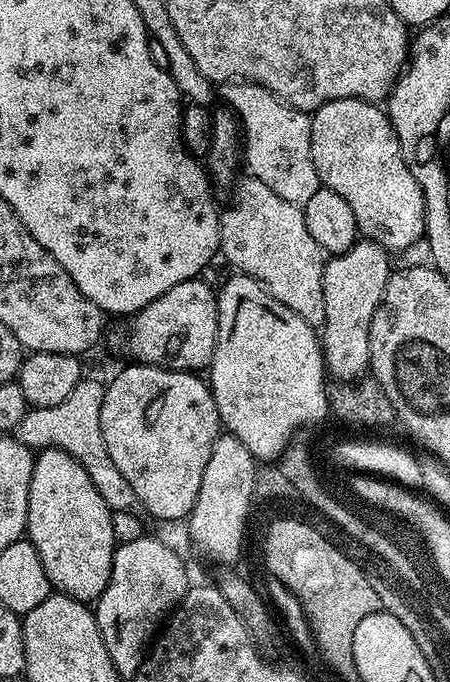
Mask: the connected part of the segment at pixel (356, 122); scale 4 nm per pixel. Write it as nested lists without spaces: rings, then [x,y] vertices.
[[[354,98],[328,100],[312,117],[312,157],[318,170],[321,185],[334,194],[342,194],[350,210],[354,210],[356,231],[365,241],[372,241],[378,247],[395,254],[408,248],[416,239],[425,235],[424,231],[424,191],[420,183],[410,174],[402,158],[400,143],[392,129],[387,111],[379,103]]]

